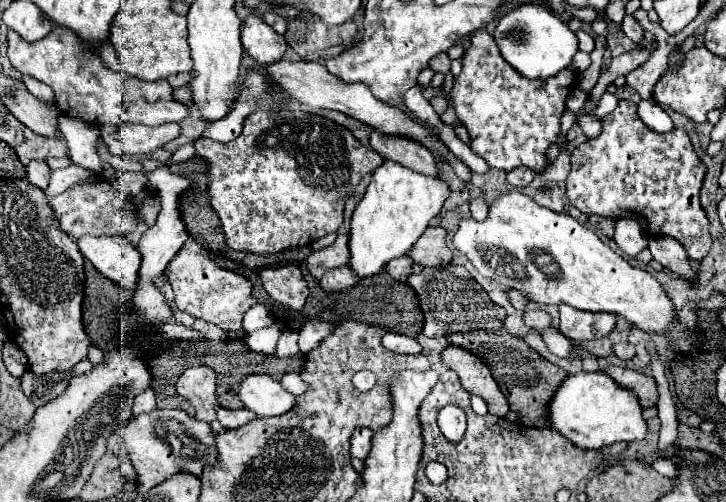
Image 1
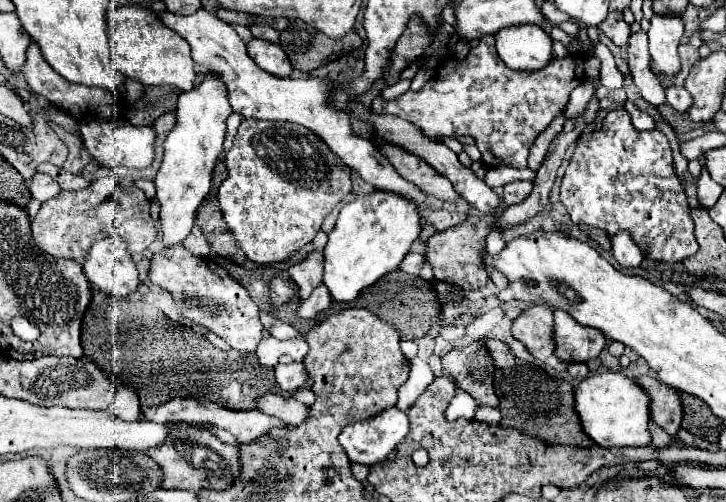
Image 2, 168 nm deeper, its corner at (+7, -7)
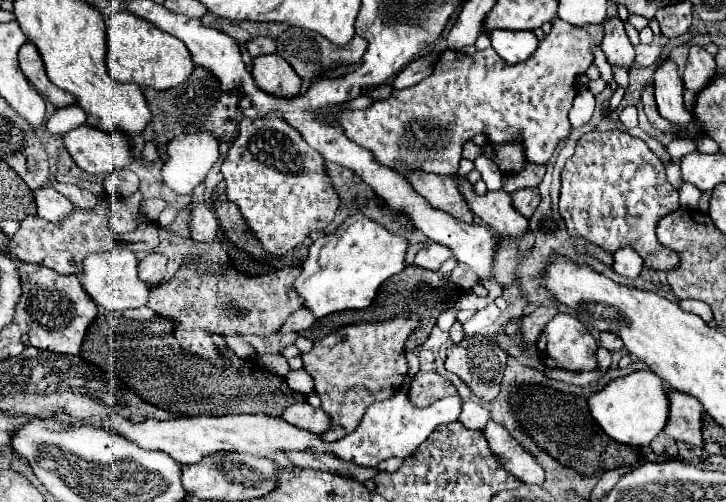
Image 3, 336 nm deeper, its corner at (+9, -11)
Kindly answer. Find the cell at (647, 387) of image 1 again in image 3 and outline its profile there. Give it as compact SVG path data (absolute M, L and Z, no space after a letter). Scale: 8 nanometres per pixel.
M667 389L667 399L671 401L671 411L669 411L667 427L663 431L675 441L699 445L703 441L701 439L703 407L699 405L699 401L675 389Z

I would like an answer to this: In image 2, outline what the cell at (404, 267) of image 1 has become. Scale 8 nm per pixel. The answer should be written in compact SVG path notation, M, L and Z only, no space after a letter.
M409 251L407 257L405 257L403 263L401 263L401 269L405 269L409 275L419 275L425 263L427 263L427 261L425 261L425 253Z

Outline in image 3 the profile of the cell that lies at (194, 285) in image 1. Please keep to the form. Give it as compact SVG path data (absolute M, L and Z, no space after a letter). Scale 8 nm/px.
M151 253L147 257L143 257L139 261L139 277L147 283L147 285L157 285L163 279L165 273L165 265L167 259L159 253Z

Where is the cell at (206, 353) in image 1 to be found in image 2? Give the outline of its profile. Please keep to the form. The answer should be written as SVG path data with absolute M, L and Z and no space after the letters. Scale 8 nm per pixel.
M93 293L81 325L81 343L89 361L101 367L111 379L133 387L143 407L183 397L247 411L257 409L257 399L263 395L283 391L277 389L273 369L259 365L255 355L241 355L235 349L221 351L203 333L171 321L159 307L149 303L131 303Z

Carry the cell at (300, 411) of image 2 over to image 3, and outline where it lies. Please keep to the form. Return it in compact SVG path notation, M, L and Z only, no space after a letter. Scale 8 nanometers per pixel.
M295 401L287 405L281 413L281 419L311 433L323 433L329 427L329 417L321 409L313 409L307 401Z

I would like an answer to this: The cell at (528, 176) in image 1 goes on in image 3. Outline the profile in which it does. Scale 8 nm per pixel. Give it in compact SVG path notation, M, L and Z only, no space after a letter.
M519 189L519 191L513 191L511 193L511 199L513 199L513 207L523 215L523 217L531 217L533 211L537 209L539 205L539 189Z

